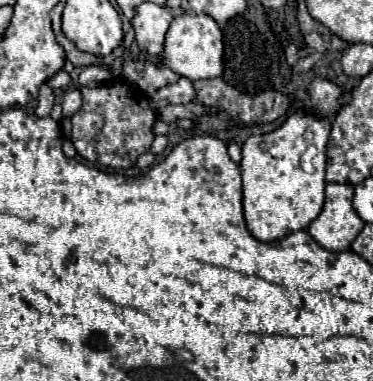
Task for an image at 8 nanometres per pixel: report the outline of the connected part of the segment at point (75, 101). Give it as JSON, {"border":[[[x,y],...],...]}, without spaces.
{"border":[[[80,89],[68,91],[62,102],[63,116],[70,118],[82,105]]]}

